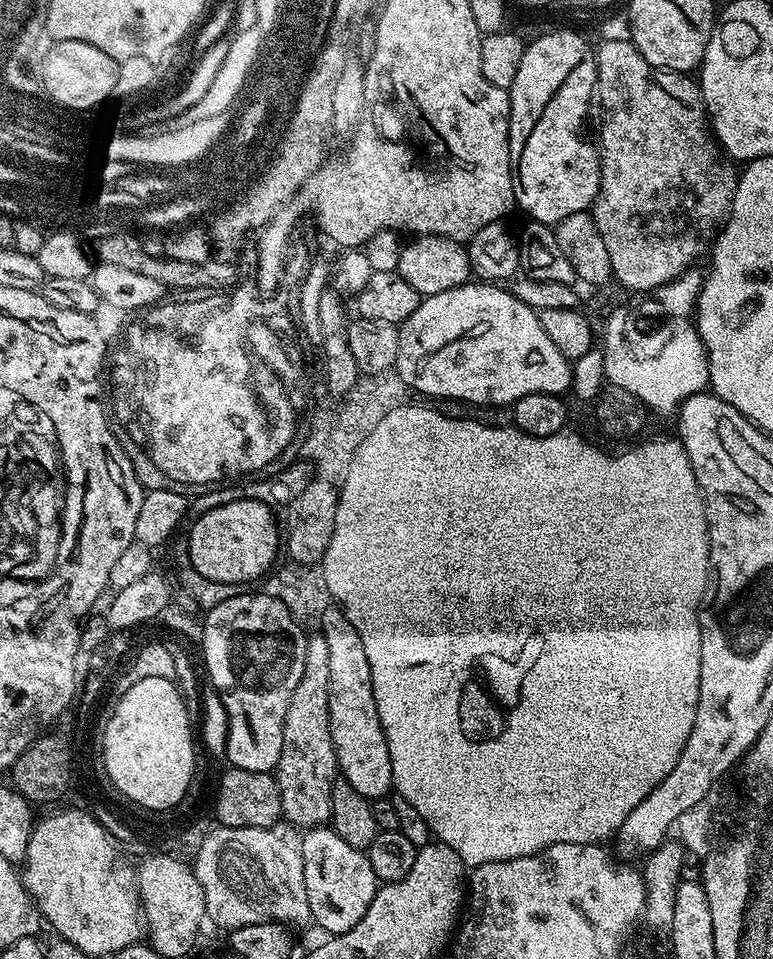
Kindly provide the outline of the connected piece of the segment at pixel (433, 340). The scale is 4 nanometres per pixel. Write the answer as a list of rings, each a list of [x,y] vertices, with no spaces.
[[[469,282],[454,290],[442,290],[442,294],[425,296],[418,310],[414,310],[399,329],[398,358],[394,370],[413,393],[421,392],[427,398],[445,396],[475,404],[511,406],[526,394],[560,396],[572,387],[573,365],[564,357],[562,350],[550,342],[536,311],[526,306],[507,287],[492,282]]]

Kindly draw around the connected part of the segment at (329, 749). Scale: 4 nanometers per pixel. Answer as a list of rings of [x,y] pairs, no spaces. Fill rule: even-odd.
[[[319,634],[308,636],[306,646],[306,662],[302,666],[302,678],[298,678],[298,686],[294,686],[294,694],[290,694],[290,706],[286,706],[286,722],[282,726],[282,754],[274,769],[276,785],[282,798],[283,819],[297,824],[300,830],[307,830],[329,823],[330,794],[332,784],[338,778],[336,763],[336,747],[330,734],[330,649],[326,647],[326,638]]]

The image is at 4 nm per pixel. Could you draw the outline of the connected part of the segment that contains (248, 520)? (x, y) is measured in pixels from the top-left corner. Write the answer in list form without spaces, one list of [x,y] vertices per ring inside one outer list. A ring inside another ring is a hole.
[[[241,498],[202,513],[193,522],[192,533],[186,537],[194,570],[214,582],[247,585],[247,580],[255,578],[256,568],[268,570],[273,567],[272,559],[276,556],[275,518],[274,512],[262,502]]]

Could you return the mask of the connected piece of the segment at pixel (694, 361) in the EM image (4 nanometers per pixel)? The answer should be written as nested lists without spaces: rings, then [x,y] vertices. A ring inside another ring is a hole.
[[[691,268],[682,275],[676,277],[670,284],[662,288],[662,302],[667,308],[668,320],[662,330],[669,331],[669,334],[654,334],[650,340],[646,340],[646,350],[648,358],[624,358],[624,340],[618,330],[612,326],[604,326],[602,334],[604,342],[602,349],[605,358],[605,377],[611,377],[630,388],[632,392],[640,394],[652,404],[658,406],[670,406],[674,404],[680,396],[687,398],[700,391],[705,391],[709,385],[709,362],[705,352],[704,344],[700,340],[699,332],[691,318],[696,307],[697,298],[700,296],[701,287],[704,285],[705,273],[698,268]],[[670,335],[672,340],[670,340]],[[664,336],[664,348],[662,348],[662,338]]]

